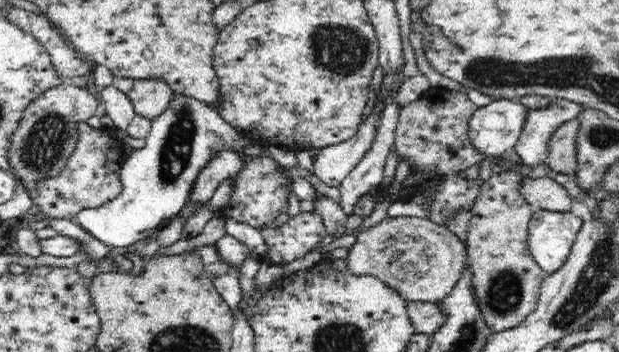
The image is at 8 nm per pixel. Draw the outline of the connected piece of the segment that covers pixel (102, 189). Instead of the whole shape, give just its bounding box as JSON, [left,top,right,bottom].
[29,122,123,219]

